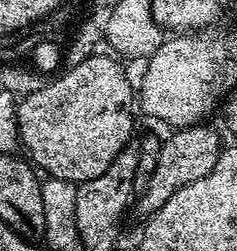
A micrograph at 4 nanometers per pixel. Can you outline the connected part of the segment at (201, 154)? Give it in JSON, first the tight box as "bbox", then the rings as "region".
{"bbox":[137,122,221,217],"region":[[[200,122],[191,124],[187,128],[176,128],[170,134],[171,137],[164,139],[160,146],[160,153],[157,159],[157,168],[149,179],[148,188],[137,196],[137,204],[144,212],[144,217],[151,217],[181,186],[189,186],[189,182],[197,182],[197,178],[205,178],[213,166],[217,166],[217,158],[221,151],[219,136],[210,128],[210,123]]]}

